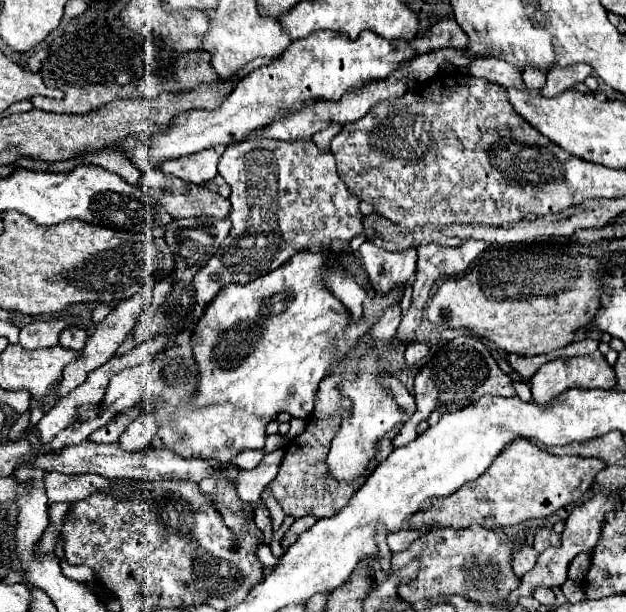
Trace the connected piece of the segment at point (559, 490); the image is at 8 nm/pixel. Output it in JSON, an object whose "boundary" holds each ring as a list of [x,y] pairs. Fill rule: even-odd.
{"boundary":[[[519,439],[493,461],[481,479],[465,483],[465,487],[449,495],[449,499],[435,499],[431,509],[417,511],[407,521],[407,527],[421,529],[423,525],[437,525],[465,529],[475,523],[481,527],[507,527],[527,519],[543,519],[561,507],[579,501],[591,489],[593,479],[601,469],[605,469],[605,461],[601,459],[557,457]]]}

